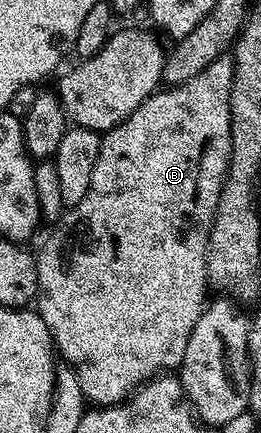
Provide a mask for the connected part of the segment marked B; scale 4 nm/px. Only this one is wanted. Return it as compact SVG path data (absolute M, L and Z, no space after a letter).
M226 55L215 59L215 63L211 63L211 67L207 67L207 71L203 71L199 75L195 75L195 79L189 79L187 83L182 85L174 85L172 87L162 88L156 93L152 93L143 103L139 103L139 107L135 107L133 112L126 121L119 123L101 138L101 146L99 147L99 155L95 159L95 171L91 171L91 187L87 187L87 195L83 195L83 199L79 199L79 203L72 206L56 222L53 234L45 241L41 253L36 254L37 274L39 275L39 287L37 288L37 300L35 302L35 311L43 319L43 323L47 323L49 333L53 337L53 343L56 352L65 359L64 364L68 368L75 371L75 375L79 375L79 387L83 387L83 395L86 402L92 403L97 407L108 407L110 405L120 405L130 395L137 392L146 381L152 381L162 371L173 371L180 366L183 355L187 351L187 339L191 339L191 331L195 331L195 323L199 323L201 313L207 304L207 296L205 297L205 289L210 288L209 276L207 275L207 263L205 256L207 255L207 247L209 246L209 236L211 235L211 227L215 219L215 211L219 207L219 195L221 188L225 182L225 172L229 169L229 156L231 155L231 87L233 86L233 59L232 56Z

